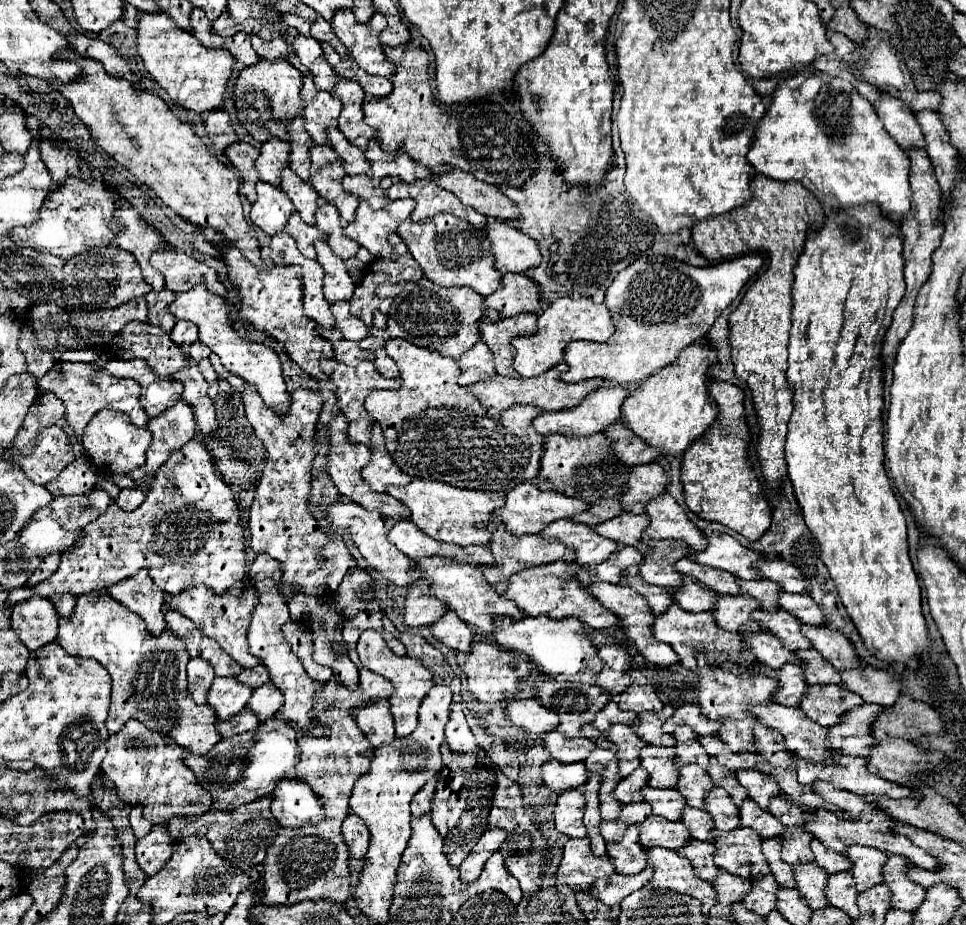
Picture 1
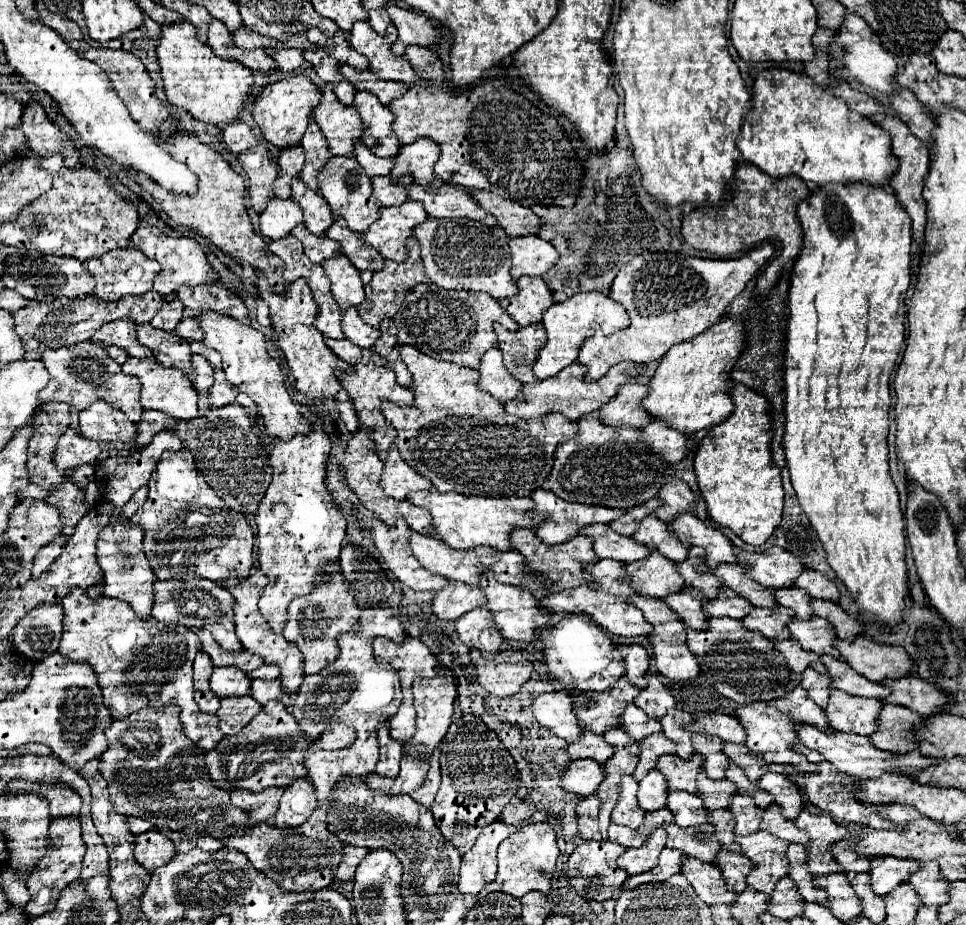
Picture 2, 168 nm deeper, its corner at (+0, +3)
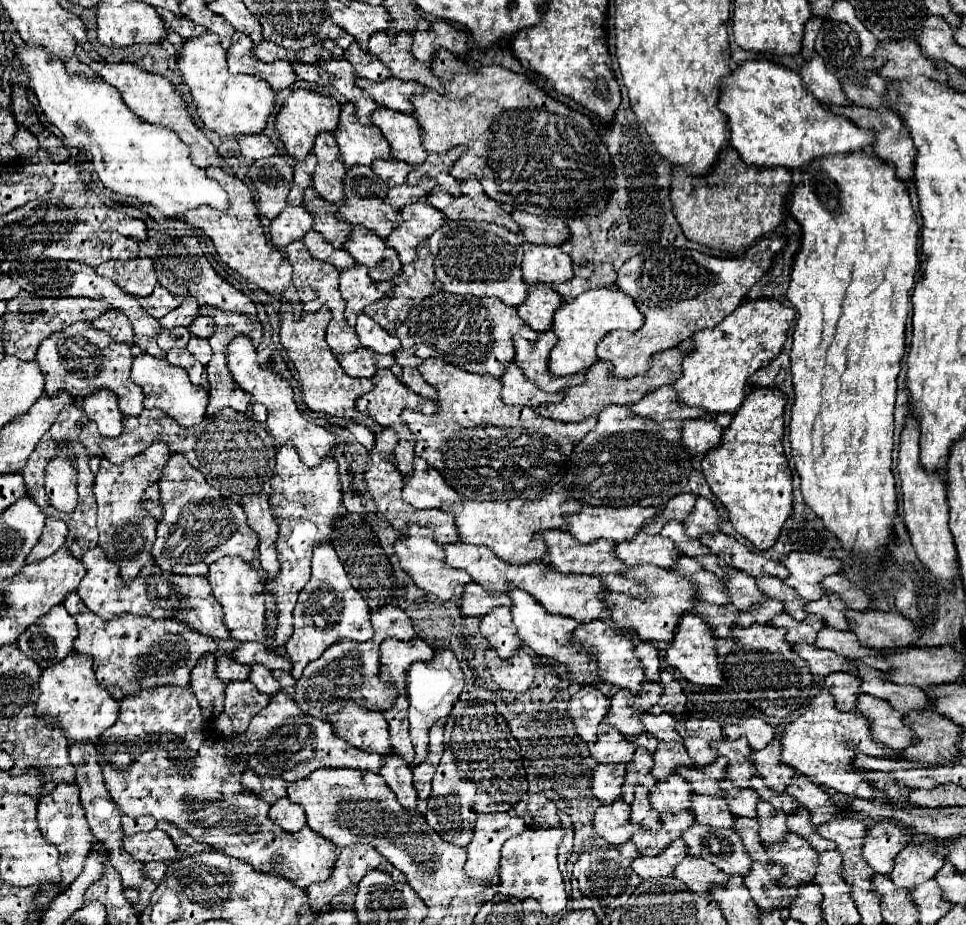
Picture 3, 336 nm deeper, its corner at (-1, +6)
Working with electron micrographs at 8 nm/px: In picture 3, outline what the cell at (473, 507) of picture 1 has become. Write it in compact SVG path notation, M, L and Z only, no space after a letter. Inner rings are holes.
M550 493L548 497L533 501L458 501L444 505L442 511L448 511L456 517L456 527L462 543L486 545L494 555L512 565L526 565L532 561L542 561L546 557L546 543L534 535L546 529L566 529L564 515L574 515L582 511L584 503L570 499L560 493Z

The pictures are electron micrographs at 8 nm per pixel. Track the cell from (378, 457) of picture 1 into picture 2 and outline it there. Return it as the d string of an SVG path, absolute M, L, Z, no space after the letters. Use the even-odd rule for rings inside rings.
M391 444L381 474L381 488L385 490L385 494L397 500L405 500L411 490L429 490L431 486L433 484L427 478L423 478L403 462L397 452L397 446Z

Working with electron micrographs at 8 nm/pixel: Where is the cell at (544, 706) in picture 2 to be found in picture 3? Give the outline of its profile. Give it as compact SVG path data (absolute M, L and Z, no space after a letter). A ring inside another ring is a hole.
M594 685L580 687L580 691L568 701L568 715L572 717L578 735L586 743L594 743L598 737L598 725L610 711L610 701Z

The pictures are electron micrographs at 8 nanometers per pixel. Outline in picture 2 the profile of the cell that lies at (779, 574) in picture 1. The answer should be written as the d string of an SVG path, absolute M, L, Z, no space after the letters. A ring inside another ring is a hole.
M803 570L795 580L795 588L805 590L811 598L823 598L823 600L839 600L837 586L821 572L815 570Z

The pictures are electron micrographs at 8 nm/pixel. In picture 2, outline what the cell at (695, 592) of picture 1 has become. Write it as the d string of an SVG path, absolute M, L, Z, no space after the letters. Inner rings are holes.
M721 588L719 596L713 600L707 600L703 604L703 612L707 616L729 616L739 620L741 616L745 616L745 612L749 612L749 608L753 608L745 598L733 594L733 590L729 588Z

